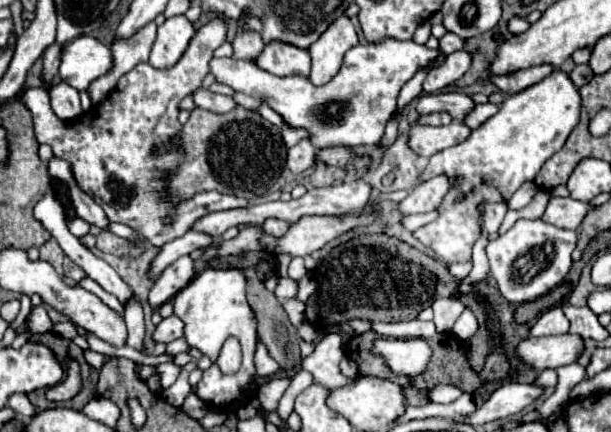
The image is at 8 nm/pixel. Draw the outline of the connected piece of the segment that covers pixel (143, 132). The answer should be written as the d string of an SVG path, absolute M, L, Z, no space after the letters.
M222 16L208 20L194 34L176 66L158 70L150 64L138 64L118 80L106 100L94 104L88 112L74 120L62 120L54 114L46 88L28 88L20 98L32 112L38 142L48 144L56 158L70 162L80 190L88 196L92 192L110 222L134 228L154 246L164 246L166 242L186 234L196 220L210 212L248 206L248 200L222 194L218 190L198 192L192 198L174 204L174 192L170 190L168 180L178 172L186 152L182 142L176 152L158 150L182 134L182 124L178 122L180 100L202 86L202 80L210 72L208 64L214 50L226 42L226 30L226 20Z

